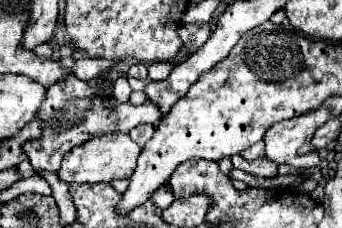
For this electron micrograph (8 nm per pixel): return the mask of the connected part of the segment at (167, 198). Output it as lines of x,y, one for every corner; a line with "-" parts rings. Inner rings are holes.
161,186
161,188
151,196
153,204
159,204
159,208
167,208
167,206
171,206
171,202
173,202
175,198
173,198
173,194
169,194
169,192
171,192
169,186

